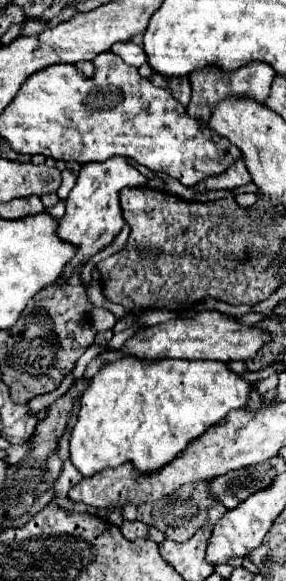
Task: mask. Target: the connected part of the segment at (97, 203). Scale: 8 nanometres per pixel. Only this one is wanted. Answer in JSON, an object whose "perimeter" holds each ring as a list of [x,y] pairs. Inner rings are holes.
{"perimeter":[[[110,157],[102,163],[82,165],[78,181],[66,199],[66,213],[58,221],[58,237],[78,249],[76,255],[70,259],[70,263],[64,267],[62,279],[58,281],[60,285],[66,283],[70,275],[74,275],[74,271],[82,267],[90,257],[94,257],[98,251],[108,247],[122,231],[124,219],[122,219],[118,191],[126,185],[134,187],[134,185],[146,185],[146,183],[148,183],[148,177],[144,177],[138,169],[134,169],[132,165],[128,165],[126,159],[120,159],[120,157]]]}

